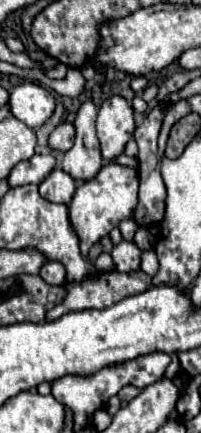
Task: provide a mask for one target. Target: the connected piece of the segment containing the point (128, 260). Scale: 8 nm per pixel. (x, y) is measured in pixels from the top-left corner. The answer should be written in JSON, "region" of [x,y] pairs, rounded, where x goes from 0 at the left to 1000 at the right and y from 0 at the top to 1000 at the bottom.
{"region":[[[602,557],[592,566],[562,570],[552,589],[562,589],[582,626],[612,626],[612,630],[632,630],[632,626],[692,626],[692,617],[701,617],[701,589],[711,589],[711,580],[672,561]]]}

